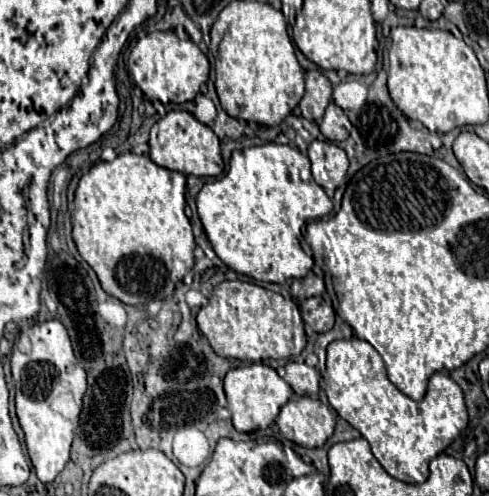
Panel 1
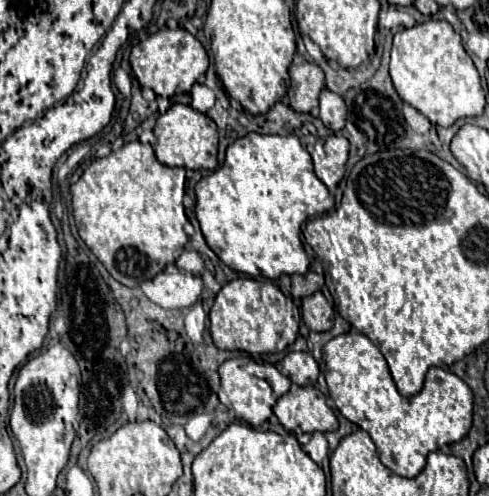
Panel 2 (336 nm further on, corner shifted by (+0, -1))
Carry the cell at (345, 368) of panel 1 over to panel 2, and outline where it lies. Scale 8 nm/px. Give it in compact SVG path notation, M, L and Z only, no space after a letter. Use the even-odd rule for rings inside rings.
M361 332L331 338L323 346L323 360L328 396L335 400L337 410L369 432L381 462L399 476L415 478L425 468L429 452L459 442L471 428L473 394L469 386L449 370L429 368L421 394L405 398L397 392L383 354Z

